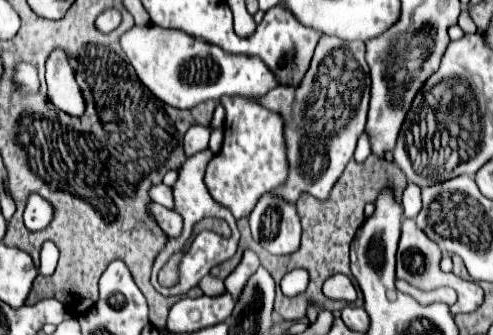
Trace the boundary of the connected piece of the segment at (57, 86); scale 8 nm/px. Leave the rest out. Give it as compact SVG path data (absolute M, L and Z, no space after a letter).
M60 48L54 49L47 59L46 84L48 98L56 108L70 116L80 116L80 112L84 112L84 98L80 86L76 84L69 56Z

